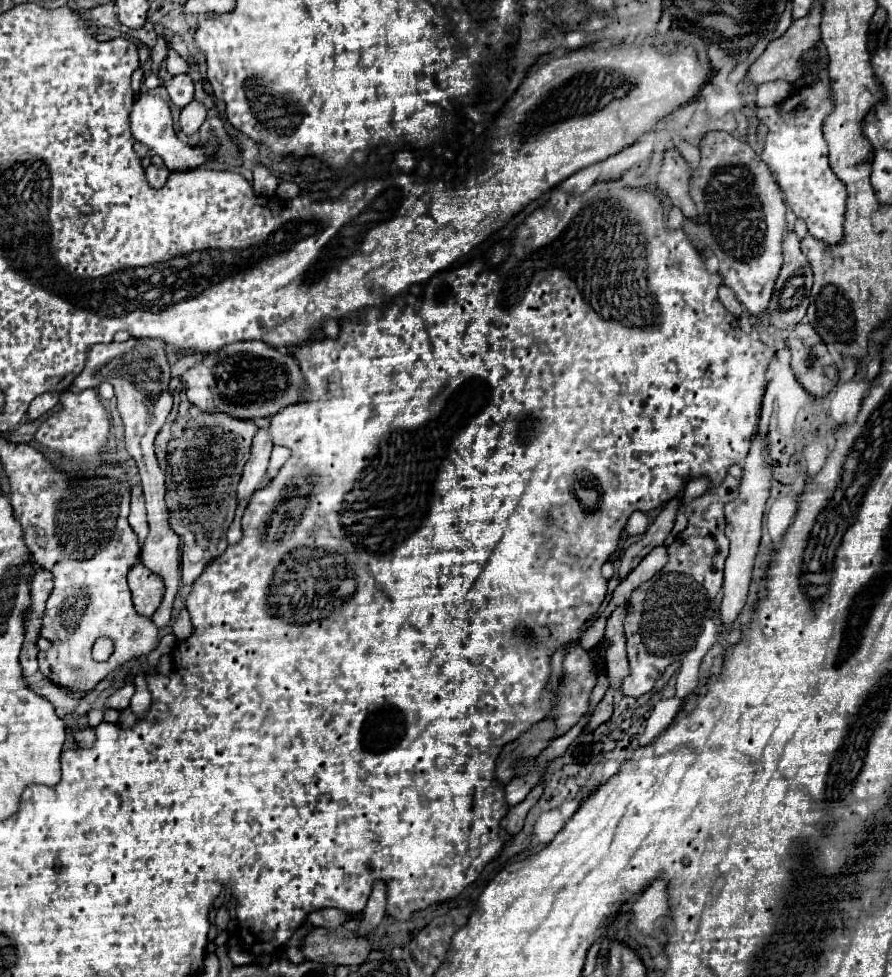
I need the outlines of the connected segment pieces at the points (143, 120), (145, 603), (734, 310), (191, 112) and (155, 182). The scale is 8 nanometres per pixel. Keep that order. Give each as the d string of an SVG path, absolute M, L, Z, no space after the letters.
M140 93L136 97L134 107L130 111L130 125L132 125L132 135L136 137L136 141L140 141L148 149L156 151L164 159L164 165L170 171L190 171L190 169L196 169L202 163L206 163L218 151L218 147L220 147L220 139L215 134L198 141L194 145L178 141L178 137L176 137L176 133L172 129L172 111L170 111L170 105L162 97L150 95L150 93Z
M142 561L132 567L128 575L128 585L132 591L132 601L136 605L140 603L140 615L152 615L162 603L164 583L156 573L142 567Z
M722 285L720 287L720 291L718 291L718 295L720 295L720 301L722 301L722 305L732 313L732 315L740 315L742 313L742 305L738 303L738 299L736 299L736 295L726 287L726 285Z
M194 99L180 113L180 129L187 137L197 133L204 121L206 121L206 107L202 101Z
M150 165L148 169L146 169L146 177L148 177L148 183L152 185L152 187L162 187L164 183L166 183L166 179L168 179L168 175L170 175L170 171L166 169L166 167L156 167L156 165Z

